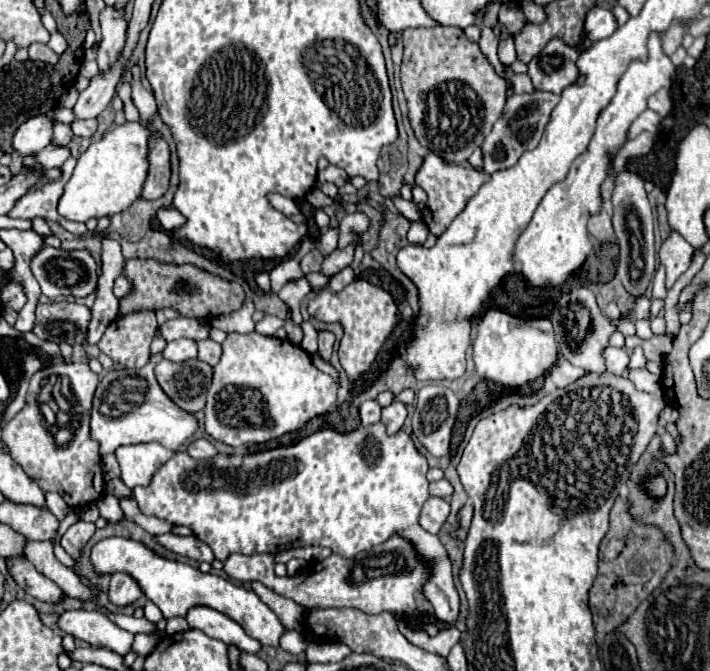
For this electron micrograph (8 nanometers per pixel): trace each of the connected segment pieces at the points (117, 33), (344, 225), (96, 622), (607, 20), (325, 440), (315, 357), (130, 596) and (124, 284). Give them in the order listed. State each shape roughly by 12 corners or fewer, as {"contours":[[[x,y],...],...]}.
{"contours":[[[124,8],[100,12],[100,70],[108,70],[122,52]],[[364,212],[346,214],[340,220],[338,248],[354,242],[356,232],[370,228]],[[92,610],[60,614],[58,628],[90,646],[128,654],[132,634]],[[594,6],[586,14],[586,38],[598,42],[618,28],[612,10]],[[404,430],[176,452],[146,516],[230,554],[400,534],[454,624],[448,552],[420,528],[428,462]],[[318,353],[311,356],[312,363],[320,371],[330,374],[338,382],[338,372],[320,358]],[[114,572],[108,596],[116,606],[136,602],[142,592],[126,572]],[[126,276],[116,278],[114,296],[118,300],[132,292]]]}

